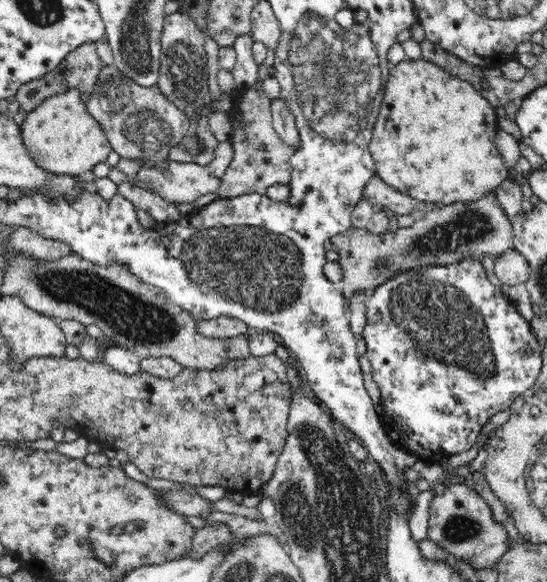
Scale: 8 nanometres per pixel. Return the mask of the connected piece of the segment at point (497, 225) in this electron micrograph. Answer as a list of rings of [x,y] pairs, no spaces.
[[[491,192],[476,202],[457,202],[441,209],[428,209],[421,220],[414,221],[411,227],[399,228],[396,233],[373,234],[366,228],[351,227],[333,236],[328,245],[339,251],[343,280],[336,289],[349,301],[353,292],[373,291],[399,271],[421,265],[449,265],[469,255],[475,259],[482,259],[485,253],[500,255],[513,248],[513,244],[512,223],[496,202],[496,194]]]

